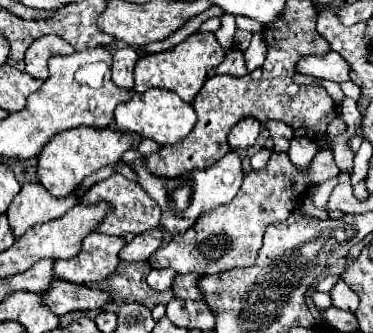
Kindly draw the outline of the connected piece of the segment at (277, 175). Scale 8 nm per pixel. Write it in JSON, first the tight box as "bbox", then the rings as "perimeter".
{"bbox":[149,149,339,275],"perimeter":[[[321,149],[315,155],[309,171],[297,169],[289,161],[287,153],[273,153],[265,169],[251,171],[249,175],[245,175],[243,185],[231,203],[203,213],[197,219],[197,223],[189,227],[189,231],[185,231],[185,235],[175,235],[171,243],[167,243],[157,253],[153,253],[149,257],[151,259],[149,265],[153,269],[171,267],[179,275],[183,273],[213,275],[213,273],[229,271],[233,267],[249,267],[257,259],[257,251],[261,249],[265,227],[275,221],[285,221],[295,205],[295,199],[303,191],[307,191],[311,183],[323,183],[337,175],[339,169],[335,165],[333,153],[327,149]]]}

